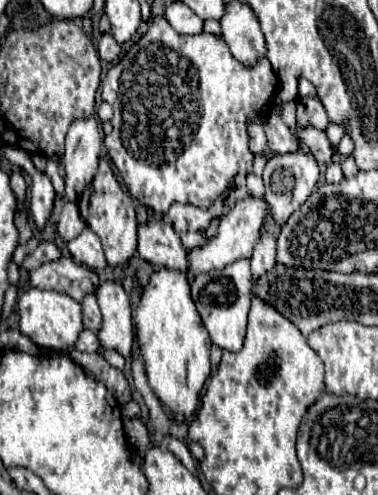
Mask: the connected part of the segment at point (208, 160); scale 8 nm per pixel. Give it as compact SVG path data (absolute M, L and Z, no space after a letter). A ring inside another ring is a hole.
M152 18L150 24L148 24L148 32L128 50L128 54L118 62L114 64L104 80L102 80L102 98L114 108L114 118L112 118L112 134L108 134L104 138L104 144L106 144L106 150L112 158L112 162L116 164L124 184L128 186L130 194L144 206L152 208L156 214L166 214L170 204L172 202L184 202L184 204L194 204L198 208L208 208L222 192L224 188L228 186L228 182L232 180L234 174L240 174L244 170L250 170L252 168L252 162L254 162L254 154L250 152L248 148L248 134L246 134L246 124L250 118L262 114L262 104L264 104L264 114L266 114L266 108L268 108L268 100L272 98L272 94L278 90L278 80L276 80L276 74L272 72L272 66L266 58L262 58L254 68L246 68L242 66L228 50L228 46L224 44L222 38L218 36L212 36L212 34L196 34L196 36L182 36L178 32L172 30L172 26L164 20L164 18Z

